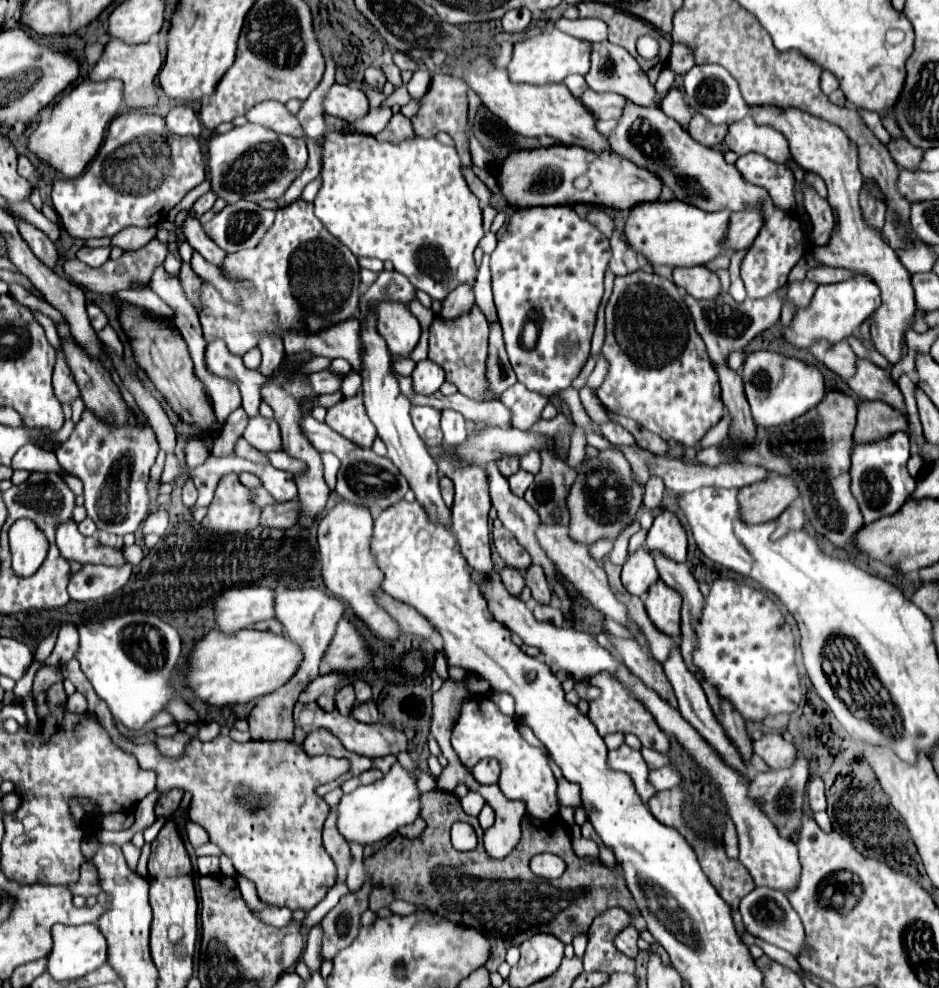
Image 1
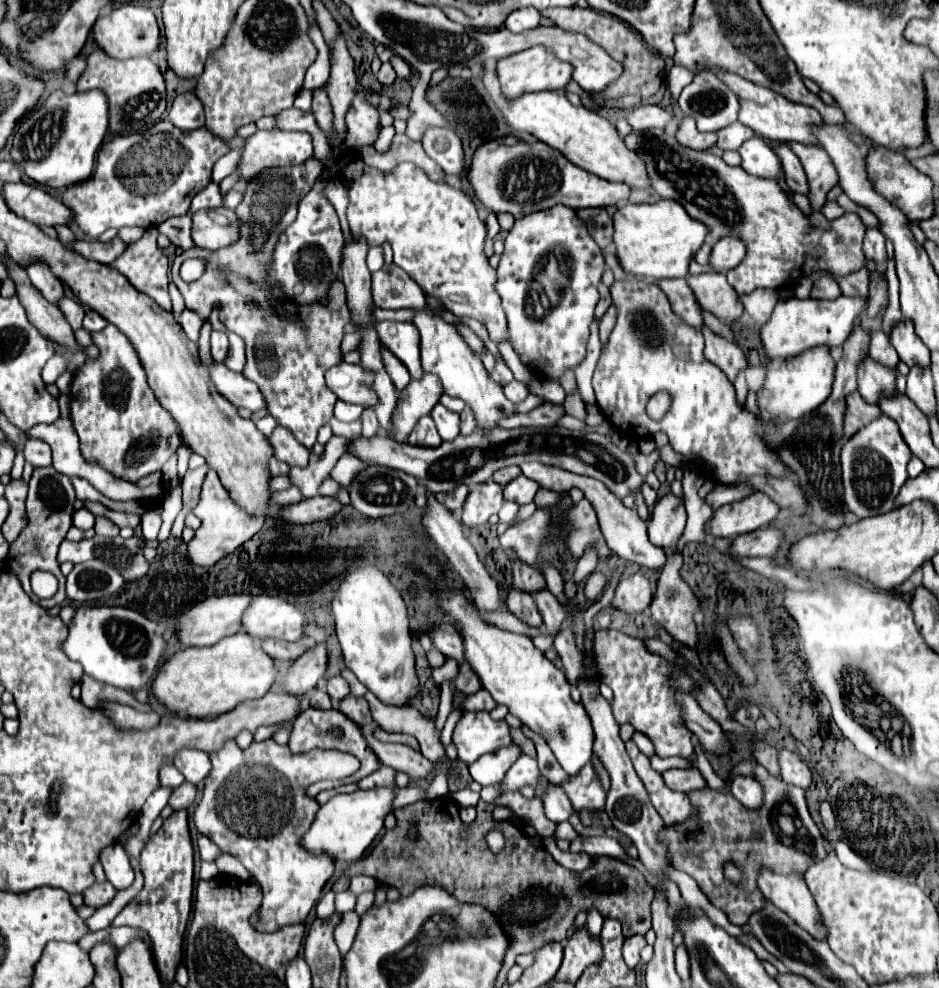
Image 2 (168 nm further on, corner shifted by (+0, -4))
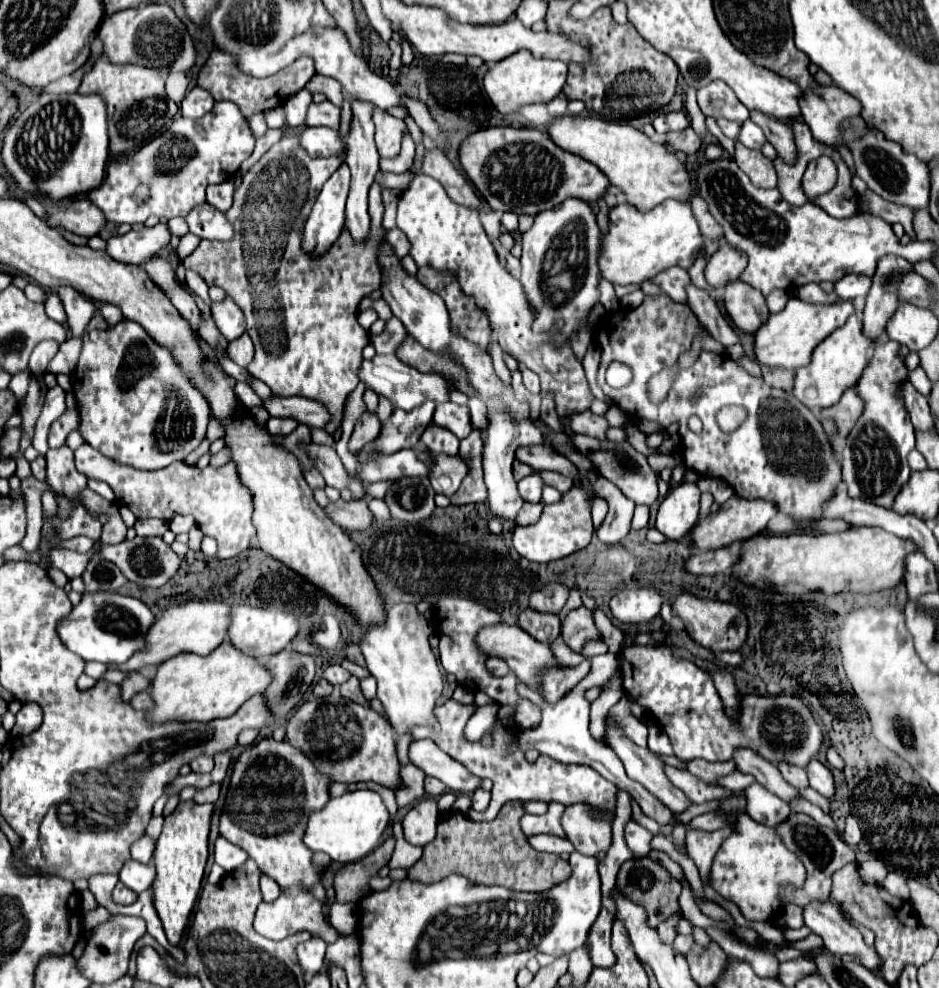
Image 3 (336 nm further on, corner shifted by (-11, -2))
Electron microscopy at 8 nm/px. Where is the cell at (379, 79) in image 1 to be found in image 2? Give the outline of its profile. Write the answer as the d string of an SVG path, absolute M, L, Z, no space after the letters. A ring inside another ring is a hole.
M384 63L384 65L380 67L380 71L376 73L376 79L378 79L382 85L392 85L392 83L396 81L396 73L394 73L392 65L390 65L390 63Z

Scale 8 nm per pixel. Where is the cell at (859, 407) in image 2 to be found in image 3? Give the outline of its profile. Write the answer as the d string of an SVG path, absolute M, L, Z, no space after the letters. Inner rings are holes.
M849 389L847 393L843 393L843 397L839 399L839 403L821 409L821 419L831 419L837 427L837 433L841 437L847 437L847 433L853 429L855 421L859 419L859 413L863 413L863 401L861 397L855 393L855 389Z

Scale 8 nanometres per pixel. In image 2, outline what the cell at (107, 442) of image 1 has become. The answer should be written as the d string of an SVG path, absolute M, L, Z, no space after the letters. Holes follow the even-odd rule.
M106 325L104 331L92 333L92 339L100 349L100 357L90 359L88 367L84 367L80 375L74 375L70 393L70 419L80 439L82 457L88 463L112 473L116 479L136 479L136 475L150 475L160 471L166 459L172 455L172 451L178 449L182 441L180 431L176 431L176 423L172 423L168 411L164 411L156 401L152 389L146 383L146 377L136 377L136 367L140 369L140 361L136 359L132 343L128 343L128 339L114 325Z

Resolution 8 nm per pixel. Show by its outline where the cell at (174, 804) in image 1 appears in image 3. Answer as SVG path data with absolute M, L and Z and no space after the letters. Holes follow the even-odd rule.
M215 783L211 787L205 787L205 789L199 789L197 795L195 795L195 803L215 803L219 799L219 793L221 793L221 783Z

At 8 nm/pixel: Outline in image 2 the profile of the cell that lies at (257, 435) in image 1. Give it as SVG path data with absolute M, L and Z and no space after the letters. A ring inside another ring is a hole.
M276 427L274 433L268 437L270 441L270 447L274 451L274 457L288 463L290 467L292 465L300 465L304 467L304 463L308 463L308 449L300 447L300 443L296 443L296 439L284 431L284 427Z

